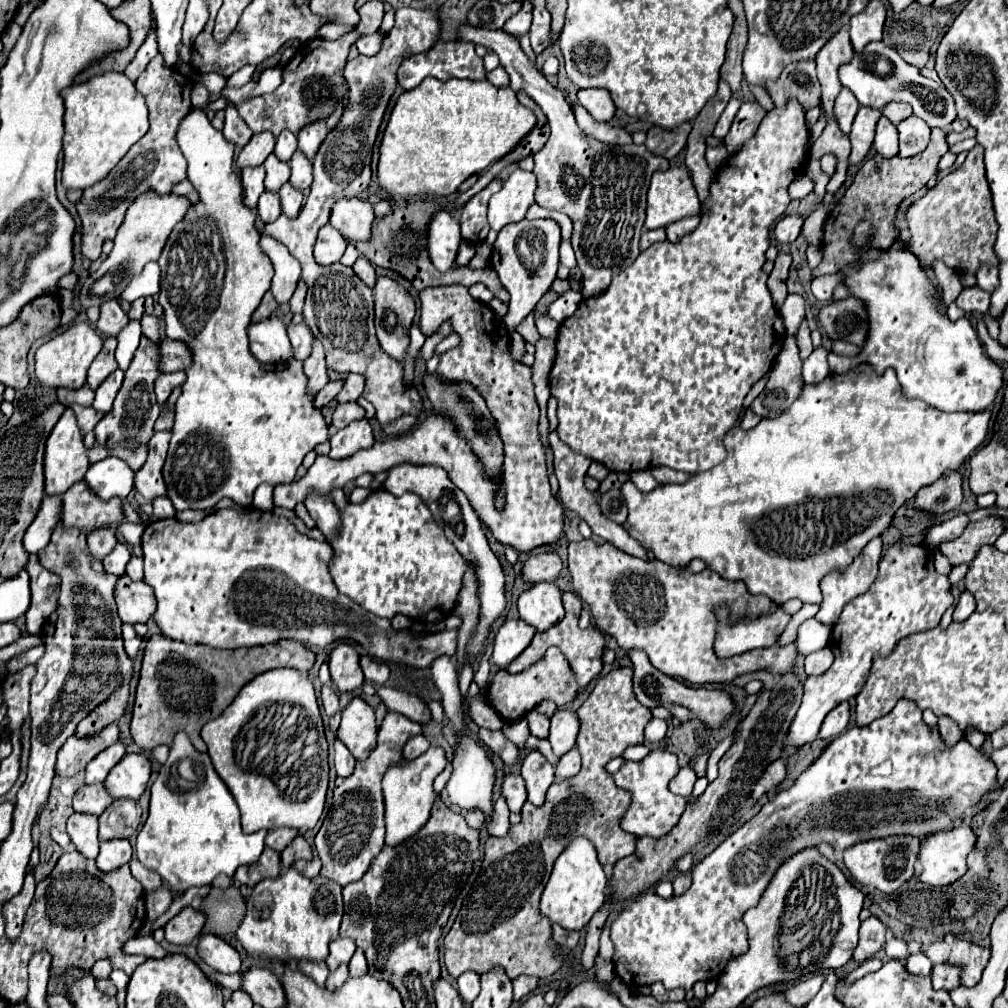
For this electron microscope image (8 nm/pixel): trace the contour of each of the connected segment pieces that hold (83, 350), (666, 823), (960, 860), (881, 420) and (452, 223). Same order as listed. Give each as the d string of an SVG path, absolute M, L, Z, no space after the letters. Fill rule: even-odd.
M78 321L70 325L66 331L62 331L60 335L46 341L42 347L38 347L36 377L42 385L48 385L48 387L80 389L86 383L86 371L94 361L94 357L100 353L100 349L102 349L102 339L96 333L96 329L86 321Z
M652 749L642 761L634 763L634 761L626 761L622 763L620 771L614 775L614 783L620 789L626 789L632 795L632 803L626 809L620 827L626 833L644 837L664 837L666 833L670 833L670 829L680 821L684 809L686 809L686 799L674 793L668 793L668 783L672 781L672 777L676 777L678 773L678 759L676 755L672 755L666 749Z
M966 823L924 839L920 849L920 881L932 887L952 885L966 873L966 857L974 851L974 845L976 833Z
M860 365L860 367L856 367L848 373L842 373L842 375L836 375L836 373L828 375L824 381L820 381L816 385L806 383L802 387L800 397L788 407L786 413L782 413L776 419L762 419L750 431L744 431L740 427L732 427L730 433L724 439L724 447L728 451L728 457L726 457L726 461L722 461L714 469L704 471L704 473L696 473L684 483L660 485L650 493L638 491L632 481L624 483L622 493L624 493L626 505L628 505L628 519L626 519L624 527L644 549L654 551L656 559L660 559L660 561L664 561L672 567L686 567L692 559L698 557L698 559L704 559L708 563L708 567L716 569L716 573L720 573L722 577L726 577L730 581L744 581L750 593L768 595L774 603L784 603L788 599L798 597L804 603L820 605L822 603L820 589L822 577L826 573L830 573L832 569L846 569L852 563L852 559L862 553L862 549L866 547L866 543L870 539L882 535L882 531L892 523L896 509L900 509L906 501L910 501L922 487L932 485L948 469L952 469L952 471L960 469L964 459L984 443L986 433L988 433L988 421L990 421L988 411L944 413L944 411L938 411L938 409L926 405L920 399L906 399L906 395L900 391L900 383L896 379L896 373L886 369L884 377L876 377L876 373L872 373L872 369L868 369L868 365Z
M448 211L436 213L436 217L432 217L428 233L428 243L430 243L428 251L436 269L440 269L442 273L452 269L452 265L456 263L460 241L462 241L460 221Z

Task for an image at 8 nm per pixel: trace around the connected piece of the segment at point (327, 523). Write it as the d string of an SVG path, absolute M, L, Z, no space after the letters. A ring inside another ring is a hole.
M308 493L308 497L304 499L304 505L310 517L316 521L316 527L326 535L326 539L332 537L332 533L336 533L336 525L340 525L338 509L332 503L332 499L320 493Z

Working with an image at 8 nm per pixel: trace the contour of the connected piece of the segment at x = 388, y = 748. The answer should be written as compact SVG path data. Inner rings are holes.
M388 711L384 723L378 731L378 747L366 761L358 761L352 777L338 777L334 787L334 803L314 839L318 843L318 855L322 859L322 873L324 877L336 881L338 885L346 887L352 881L358 881L366 871L376 853L384 847L384 799L382 799L382 777L392 763L402 761L402 747L404 743L420 735L422 727L410 721L404 715Z

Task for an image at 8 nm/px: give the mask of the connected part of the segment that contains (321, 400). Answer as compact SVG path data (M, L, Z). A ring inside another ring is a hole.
M332 381L332 383L328 383L328 385L314 397L314 405L316 405L316 409L324 409L324 407L336 397L338 391L340 391L340 381Z

